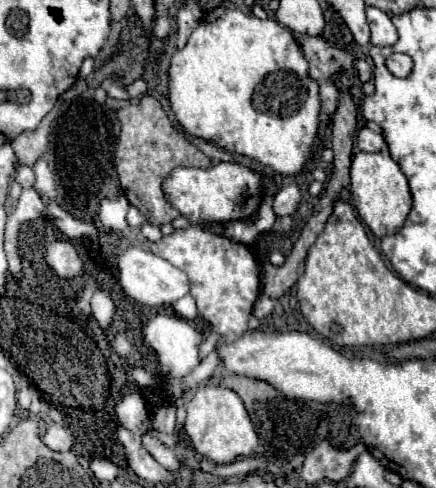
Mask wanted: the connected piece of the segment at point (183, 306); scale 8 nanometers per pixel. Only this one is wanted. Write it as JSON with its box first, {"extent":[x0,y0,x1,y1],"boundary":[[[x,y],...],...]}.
{"extent":[172,294,196,320],"boundary":[[[188,294],[188,296],[184,296],[184,298],[180,298],[178,302],[174,302],[172,304],[172,310],[178,314],[178,316],[182,316],[182,318],[186,318],[186,320],[194,320],[196,318],[196,302],[194,302],[194,298]]]}

